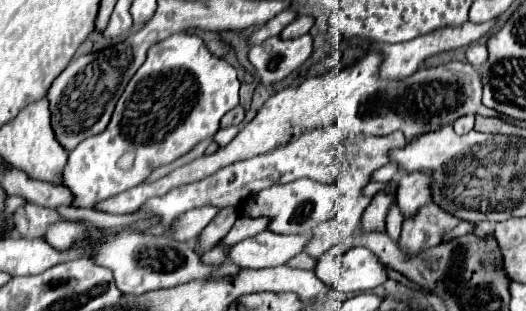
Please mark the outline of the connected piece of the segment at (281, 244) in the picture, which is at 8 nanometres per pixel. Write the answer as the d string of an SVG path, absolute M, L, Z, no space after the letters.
M262 232L246 238L228 248L226 260L242 268L274 268L286 264L292 256L302 252L308 236L282 236L272 232Z

